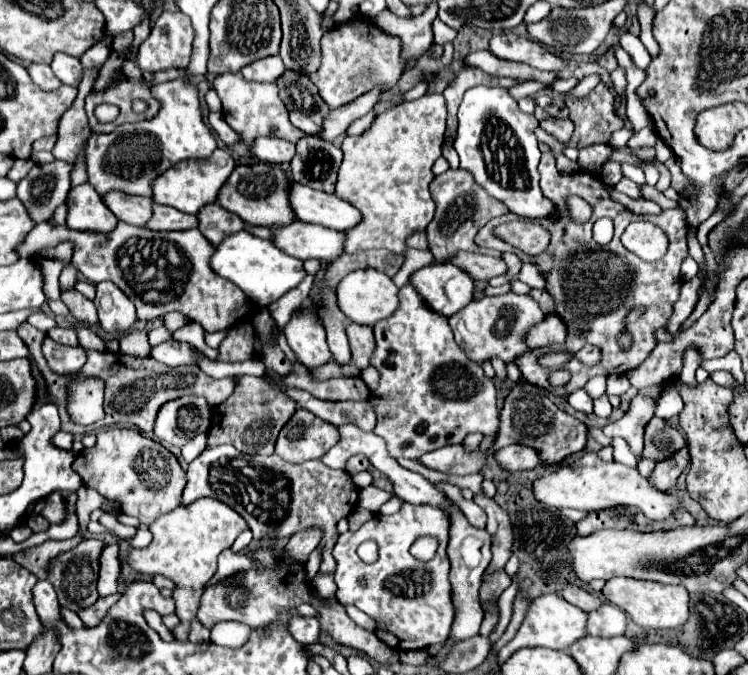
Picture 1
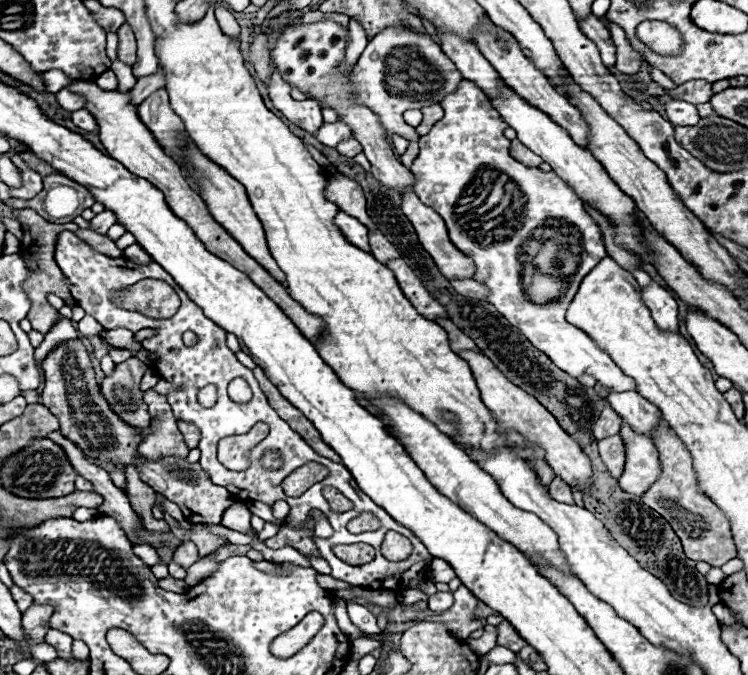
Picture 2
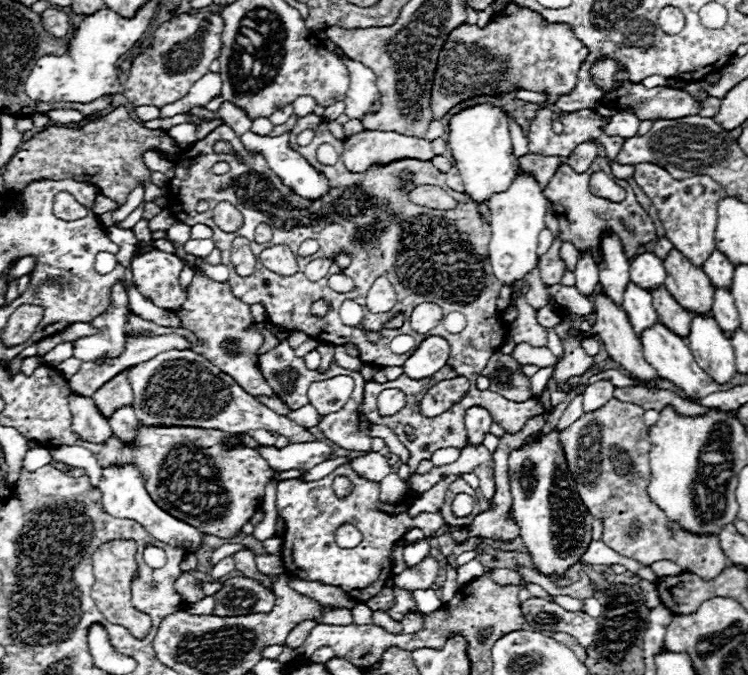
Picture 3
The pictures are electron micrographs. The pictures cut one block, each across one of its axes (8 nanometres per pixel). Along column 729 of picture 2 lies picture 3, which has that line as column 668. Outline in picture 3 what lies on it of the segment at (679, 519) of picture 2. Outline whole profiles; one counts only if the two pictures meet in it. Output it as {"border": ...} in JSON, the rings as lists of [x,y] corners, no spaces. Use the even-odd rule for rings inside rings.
{"border":[[[610,400],[602,408],[580,416],[572,426],[562,430],[560,440],[584,506],[604,524],[602,542],[608,548],[646,566],[658,560],[670,560],[704,580],[712,580],[726,568],[726,554],[722,552],[716,536],[698,536],[678,528],[674,522],[670,524],[666,514],[650,500],[650,440],[642,406]]]}

